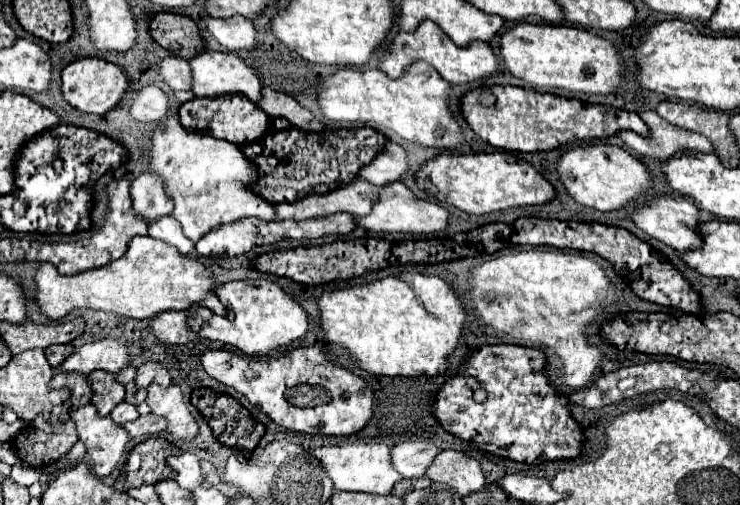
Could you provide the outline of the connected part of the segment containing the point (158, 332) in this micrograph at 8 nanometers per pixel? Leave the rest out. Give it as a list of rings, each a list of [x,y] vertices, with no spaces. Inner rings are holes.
[[[166,310],[160,312],[158,316],[154,316],[148,322],[150,332],[166,342],[166,344],[186,344],[186,342],[194,342],[198,340],[198,334],[188,330],[188,312],[174,312],[174,310]]]

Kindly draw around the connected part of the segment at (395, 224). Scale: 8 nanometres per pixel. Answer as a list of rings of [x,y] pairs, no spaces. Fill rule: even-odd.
[[[390,182],[384,184],[378,192],[378,200],[374,202],[374,208],[368,216],[364,218],[354,218],[356,226],[362,226],[366,230],[376,230],[376,232],[410,232],[410,234],[434,234],[442,232],[448,224],[448,210],[416,198],[402,182]]]

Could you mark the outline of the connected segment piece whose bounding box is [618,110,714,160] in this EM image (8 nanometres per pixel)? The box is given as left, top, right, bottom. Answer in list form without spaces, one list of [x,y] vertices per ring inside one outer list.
[[[654,110],[640,112],[640,118],[648,124],[650,136],[640,136],[632,130],[622,130],[618,136],[626,146],[630,146],[640,156],[652,156],[658,160],[668,160],[674,152],[682,148],[698,150],[698,152],[714,152],[714,146],[706,140],[706,136],[678,128],[662,120]]]

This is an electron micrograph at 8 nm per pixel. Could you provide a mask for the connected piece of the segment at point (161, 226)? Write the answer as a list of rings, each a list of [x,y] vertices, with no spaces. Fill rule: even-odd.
[[[162,216],[162,220],[158,220],[158,224],[152,224],[148,228],[148,234],[170,246],[176,246],[180,254],[188,254],[194,250],[194,244],[184,236],[182,226],[172,216]]]

